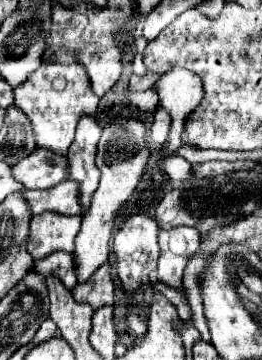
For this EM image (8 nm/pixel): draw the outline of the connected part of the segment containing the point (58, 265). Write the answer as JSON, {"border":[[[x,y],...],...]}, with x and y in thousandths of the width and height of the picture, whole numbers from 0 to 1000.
{"border":[[[202,703],[149,725],[134,725],[126,742],[134,758],[156,758],[164,769],[210,764],[256,803],[286,797],[286,753],[271,747],[271,708],[263,703]]]}

